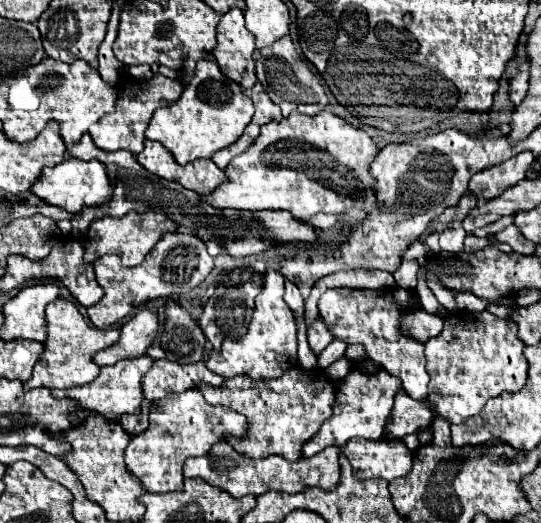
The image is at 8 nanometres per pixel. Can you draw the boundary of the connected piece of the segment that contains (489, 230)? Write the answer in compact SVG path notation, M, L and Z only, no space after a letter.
M510 214L510 216L504 216L504 218L500 218L498 222L492 222L490 226L486 226L486 228L482 228L482 230L474 232L474 234L476 234L476 236L488 236L488 234L496 234L496 232L504 230L506 226L510 226L510 224L512 224L512 220L514 220L514 214Z

